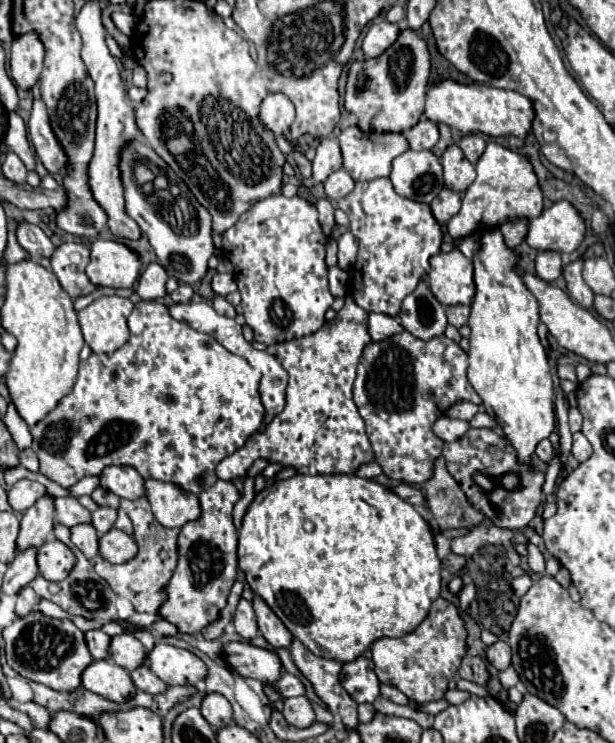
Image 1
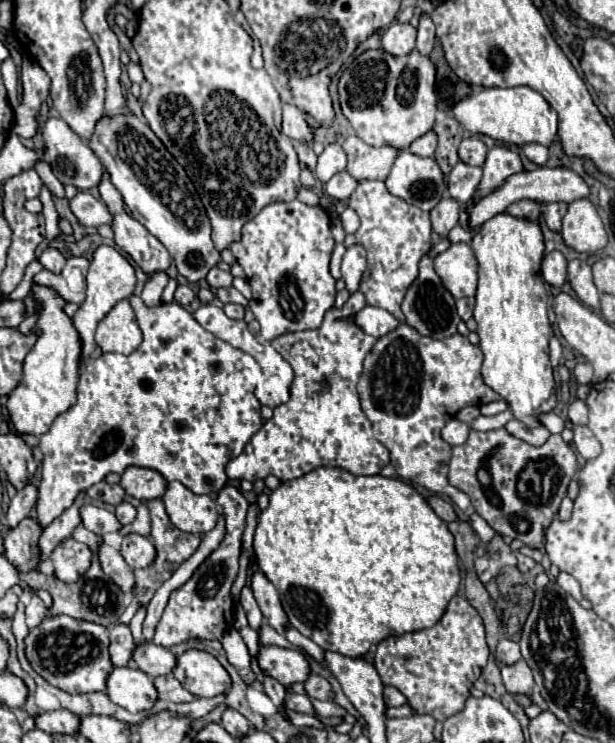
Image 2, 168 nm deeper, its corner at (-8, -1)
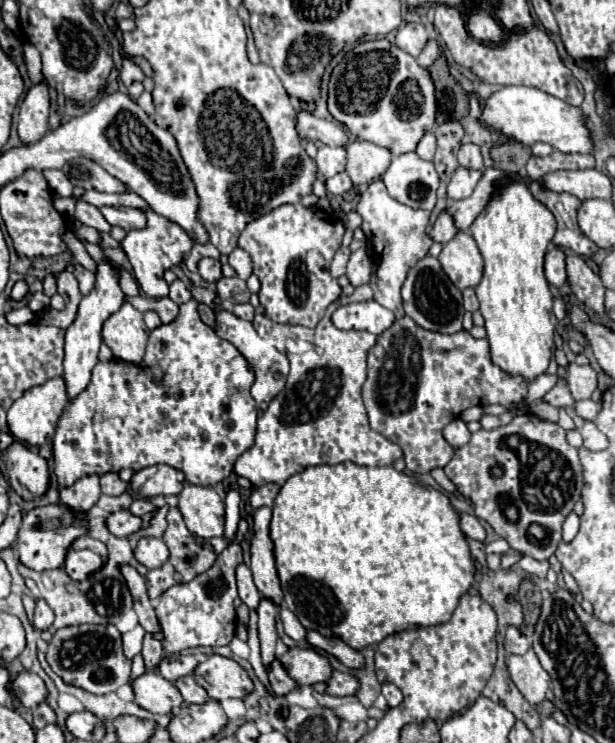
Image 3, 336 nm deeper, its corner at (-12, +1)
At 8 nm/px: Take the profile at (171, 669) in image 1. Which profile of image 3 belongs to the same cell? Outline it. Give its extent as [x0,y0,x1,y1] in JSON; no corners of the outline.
[192,654,252,700]

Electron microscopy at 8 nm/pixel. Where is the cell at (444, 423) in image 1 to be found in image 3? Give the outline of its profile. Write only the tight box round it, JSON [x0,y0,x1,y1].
[444,418,470,448]

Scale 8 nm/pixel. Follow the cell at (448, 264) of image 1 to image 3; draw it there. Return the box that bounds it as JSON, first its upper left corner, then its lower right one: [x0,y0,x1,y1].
[438,232,484,290]

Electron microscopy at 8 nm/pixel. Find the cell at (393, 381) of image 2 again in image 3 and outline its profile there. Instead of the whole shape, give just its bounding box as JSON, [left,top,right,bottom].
[362,316,528,474]

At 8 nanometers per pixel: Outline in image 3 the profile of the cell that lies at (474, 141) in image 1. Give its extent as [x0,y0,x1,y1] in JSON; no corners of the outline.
[458,144,484,168]

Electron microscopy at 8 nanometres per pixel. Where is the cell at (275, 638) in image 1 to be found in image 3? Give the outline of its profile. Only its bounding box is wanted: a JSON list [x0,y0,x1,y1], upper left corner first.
[250,506,282,606]

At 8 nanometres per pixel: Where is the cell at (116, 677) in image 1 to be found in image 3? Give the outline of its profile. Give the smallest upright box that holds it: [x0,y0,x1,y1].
[132,672,182,714]

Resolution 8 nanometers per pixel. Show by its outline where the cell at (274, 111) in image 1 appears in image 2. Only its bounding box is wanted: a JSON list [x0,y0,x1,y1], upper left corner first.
[282,104,314,142]

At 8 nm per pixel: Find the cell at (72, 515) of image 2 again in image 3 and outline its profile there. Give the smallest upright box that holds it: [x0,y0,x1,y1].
[60,476,100,520]

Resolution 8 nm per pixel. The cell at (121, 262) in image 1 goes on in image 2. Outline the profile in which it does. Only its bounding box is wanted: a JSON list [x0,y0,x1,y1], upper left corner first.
[72,246,136,364]

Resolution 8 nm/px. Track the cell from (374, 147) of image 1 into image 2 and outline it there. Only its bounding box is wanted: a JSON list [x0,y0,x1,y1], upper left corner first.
[342,136,398,182]

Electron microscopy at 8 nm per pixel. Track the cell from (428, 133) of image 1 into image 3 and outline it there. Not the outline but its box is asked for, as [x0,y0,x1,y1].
[416,132,436,160]

